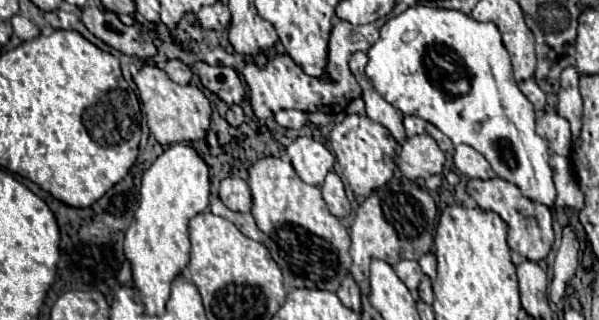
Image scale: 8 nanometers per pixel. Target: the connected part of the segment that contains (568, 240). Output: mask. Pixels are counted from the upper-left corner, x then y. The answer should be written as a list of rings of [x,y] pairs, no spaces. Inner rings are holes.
[[[568,226],[564,228],[564,236],[562,236],[562,244],[560,250],[556,254],[556,262],[554,262],[554,278],[550,284],[550,298],[558,304],[564,298],[566,292],[566,282],[574,276],[576,268],[578,268],[578,252],[580,252],[580,242],[576,238],[576,232]]]

